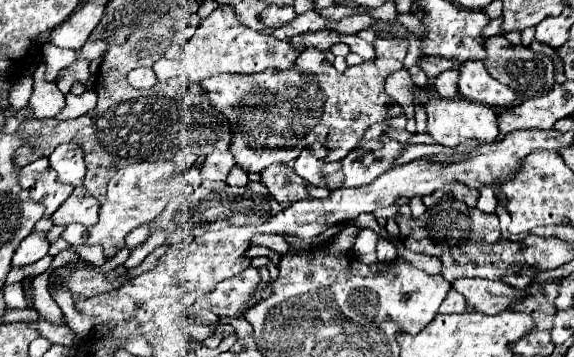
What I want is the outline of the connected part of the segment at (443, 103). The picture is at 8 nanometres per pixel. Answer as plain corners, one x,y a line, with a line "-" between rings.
434,88
428,92
428,104
422,104
428,112
428,134
442,146
454,148
458,144
464,144
468,140
476,140
480,144
494,144
498,138
498,122
496,122
496,112
490,110
488,106
464,100
464,98
438,98
434,94

